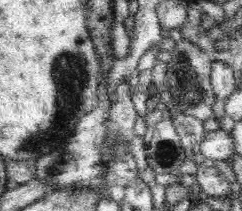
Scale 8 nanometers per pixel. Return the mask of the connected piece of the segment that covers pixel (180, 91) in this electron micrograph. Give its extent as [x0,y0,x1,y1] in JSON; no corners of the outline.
[164,38,216,121]

